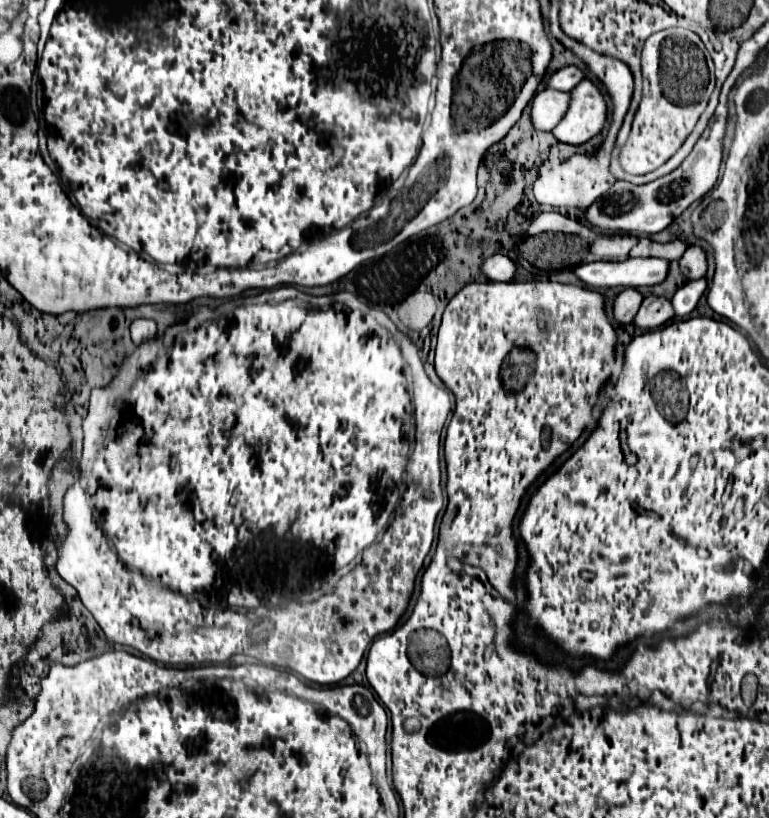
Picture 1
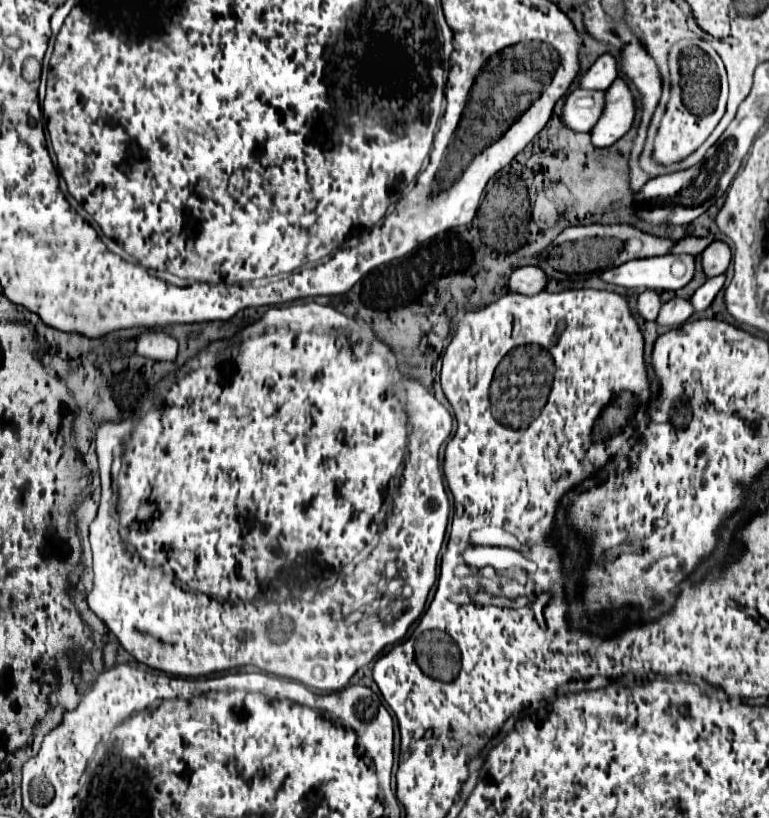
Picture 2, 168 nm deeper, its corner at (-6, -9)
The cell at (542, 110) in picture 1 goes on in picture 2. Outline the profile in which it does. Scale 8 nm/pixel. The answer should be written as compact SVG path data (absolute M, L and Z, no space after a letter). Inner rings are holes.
M571 90L561 108L561 122L573 132L587 132L595 126L603 110L603 92Z

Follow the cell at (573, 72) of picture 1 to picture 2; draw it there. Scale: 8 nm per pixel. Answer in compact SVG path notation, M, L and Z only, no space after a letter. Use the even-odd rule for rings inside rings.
M603 54L583 76L579 76L577 84L583 90L607 90L607 86L611 86L617 76L617 60L611 54Z

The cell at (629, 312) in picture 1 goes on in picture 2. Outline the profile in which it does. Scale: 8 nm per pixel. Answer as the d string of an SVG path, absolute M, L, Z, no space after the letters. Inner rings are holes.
M647 290L637 296L637 312L641 314L643 320L647 320L647 322L655 320L659 314L659 308L661 308L661 300L659 300L657 292Z

